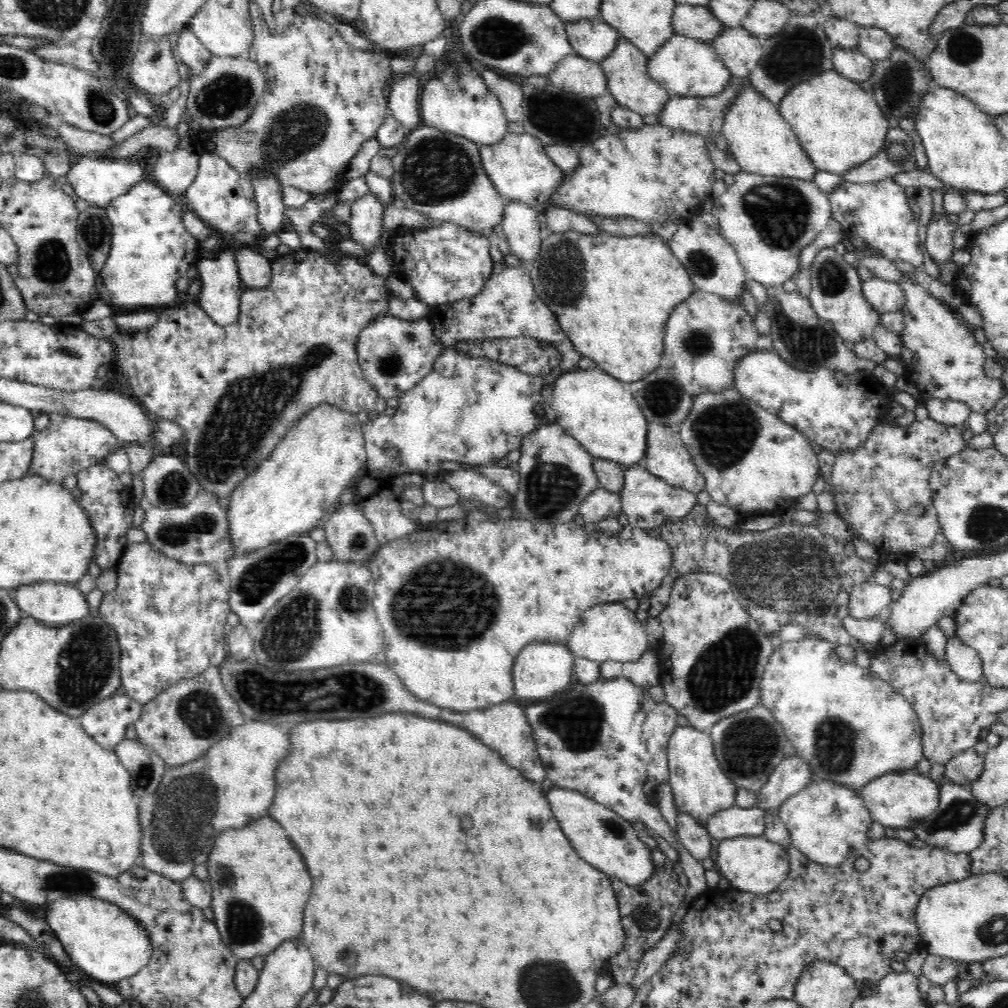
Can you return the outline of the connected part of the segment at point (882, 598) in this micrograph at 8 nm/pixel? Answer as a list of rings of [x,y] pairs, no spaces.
[[[875,582],[855,583],[847,593],[847,614],[858,619],[880,616],[888,608],[890,588]]]

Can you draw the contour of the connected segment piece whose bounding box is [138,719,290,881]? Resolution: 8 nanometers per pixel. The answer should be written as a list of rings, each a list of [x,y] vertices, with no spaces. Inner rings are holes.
[[[247,720],[236,725],[228,736],[218,740],[204,755],[192,763],[167,766],[163,780],[156,792],[139,800],[140,856],[138,864],[172,881],[182,881],[192,876],[193,865],[208,859],[213,838],[225,829],[241,828],[256,816],[266,816],[274,800],[276,767],[288,754],[288,736],[282,734],[280,724],[274,721]]]

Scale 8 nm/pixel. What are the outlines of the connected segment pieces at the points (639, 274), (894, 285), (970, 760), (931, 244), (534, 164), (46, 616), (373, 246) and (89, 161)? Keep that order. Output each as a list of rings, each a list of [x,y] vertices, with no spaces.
[[[574,231],[545,234],[544,240],[541,243],[540,252],[527,267],[538,297],[542,299],[557,316],[559,325],[572,341],[574,348],[583,357],[588,356],[588,358],[591,358],[597,364],[597,368],[602,369],[605,373],[612,375],[625,384],[638,381],[661,366],[661,360],[664,354],[664,324],[668,322],[668,317],[672,315],[673,309],[676,308],[677,305],[680,305],[682,301],[686,301],[694,290],[693,282],[687,273],[687,269],[684,268],[684,265],[672,254],[668,242],[664,242],[662,238],[654,234],[643,236],[633,235],[632,237],[618,237],[615,236],[615,234],[606,232],[600,232],[596,235],[580,234],[580,232]]]
[[[873,277],[863,281],[862,287],[864,297],[880,315],[901,311],[907,303],[903,287],[897,282]]]
[[[973,749],[962,751],[945,764],[944,776],[958,787],[969,788],[972,782],[979,779],[983,766],[984,757],[977,751]]]
[[[932,214],[931,222],[927,226],[926,249],[937,265],[952,261],[954,234],[961,230],[958,224],[950,223],[946,215],[935,218]]]
[[[508,132],[500,142],[478,147],[484,171],[506,203],[527,202],[532,209],[541,212],[566,180],[563,171],[558,169],[546,154],[546,146],[526,132],[522,134]]]
[[[38,582],[22,584],[10,591],[22,616],[28,614],[44,624],[72,624],[91,616],[85,594],[76,584]]]
[[[369,192],[352,203],[351,207],[350,221],[346,223],[348,236],[356,244],[362,244],[366,250],[373,253],[381,247],[384,205]]]
[[[79,156],[70,165],[70,170],[65,175],[68,190],[73,197],[81,198],[90,206],[106,209],[116,198],[127,194],[136,184],[143,181],[145,171],[140,164],[129,162],[125,157],[112,158],[90,158]]]

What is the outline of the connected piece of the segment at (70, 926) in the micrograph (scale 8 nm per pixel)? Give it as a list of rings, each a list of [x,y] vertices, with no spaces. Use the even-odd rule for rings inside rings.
[[[61,897],[48,903],[46,921],[52,927],[66,954],[88,978],[102,983],[124,980],[144,968],[153,946],[143,922],[136,921],[126,909],[102,897]]]

